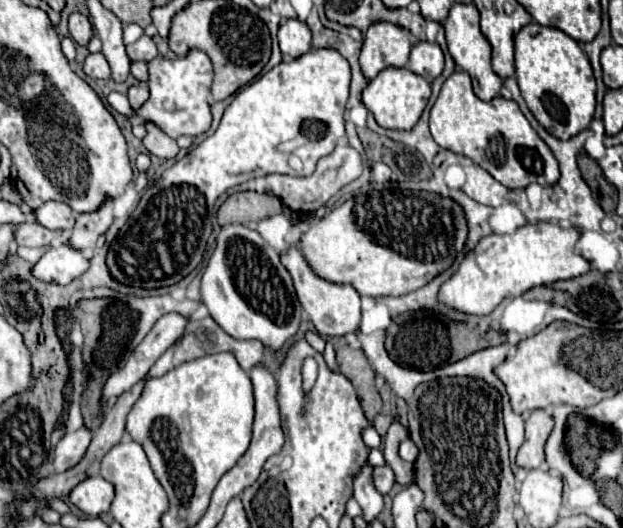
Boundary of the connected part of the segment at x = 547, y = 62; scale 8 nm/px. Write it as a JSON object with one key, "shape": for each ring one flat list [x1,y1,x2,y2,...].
{"shape":[[539,23,525,25,515,37,515,77,523,99,547,133,567,139,589,129,595,115,595,77,575,39]]}

